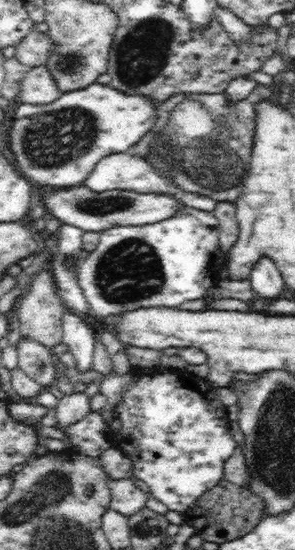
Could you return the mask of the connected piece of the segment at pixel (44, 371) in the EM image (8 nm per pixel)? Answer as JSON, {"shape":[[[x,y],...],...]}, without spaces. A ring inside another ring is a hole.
{"shape":[[[22,338],[18,346],[18,366],[44,389],[52,389],[56,380],[54,358],[51,357],[49,348],[36,342]]]}

